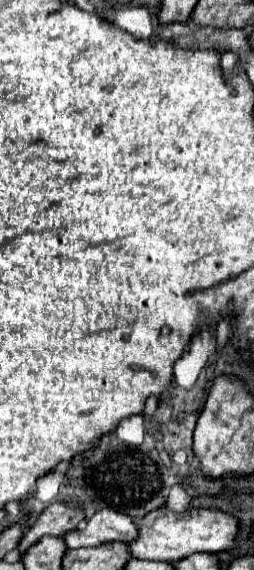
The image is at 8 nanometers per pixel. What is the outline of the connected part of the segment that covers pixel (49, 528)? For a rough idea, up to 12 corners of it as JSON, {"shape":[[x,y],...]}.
{"shape":[[50,504],[24,532],[24,554],[42,536],[64,536],[78,528],[84,510]]}

